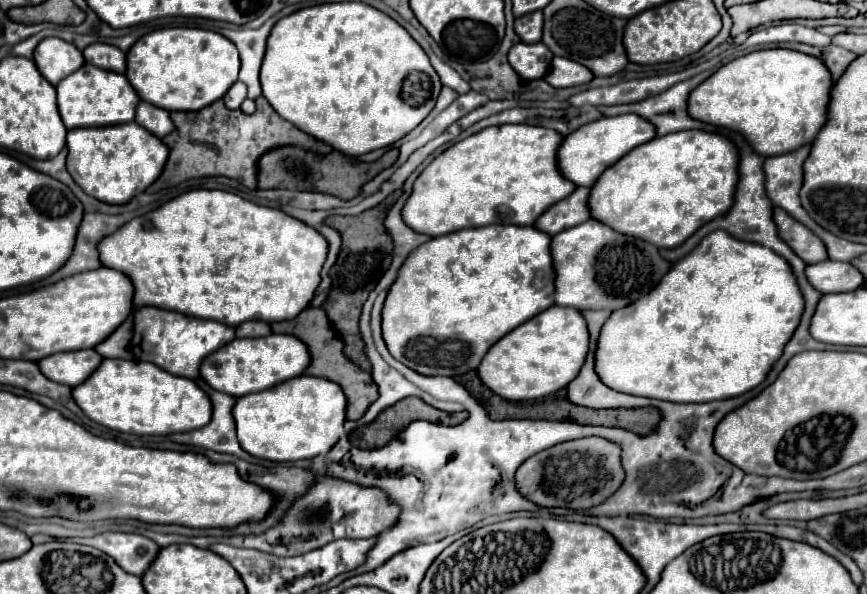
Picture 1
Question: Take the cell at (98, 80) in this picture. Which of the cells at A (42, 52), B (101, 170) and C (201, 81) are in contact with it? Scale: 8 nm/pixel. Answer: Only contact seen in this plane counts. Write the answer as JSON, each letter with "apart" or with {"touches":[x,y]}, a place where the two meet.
{"A":{"touches":[70,73]},"B":{"touches":[101,126]},"C":{"touches":[132,86]}}

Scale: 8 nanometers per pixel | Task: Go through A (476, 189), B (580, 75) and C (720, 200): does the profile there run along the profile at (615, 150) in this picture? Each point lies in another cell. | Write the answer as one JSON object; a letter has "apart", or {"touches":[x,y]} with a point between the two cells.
{"A":{"touches":[559,166]},"B":"apart","C":{"touches":[621,157]}}

